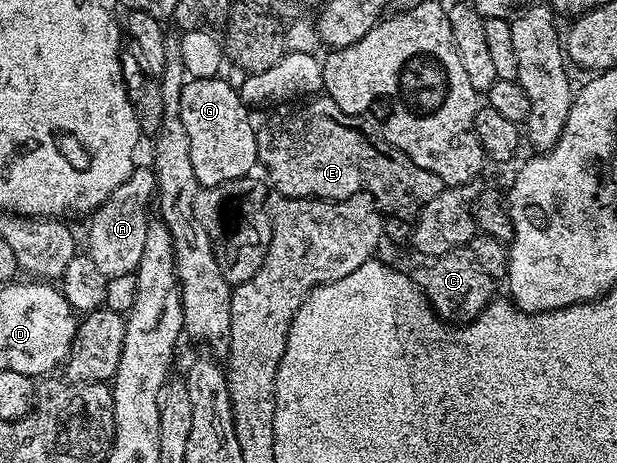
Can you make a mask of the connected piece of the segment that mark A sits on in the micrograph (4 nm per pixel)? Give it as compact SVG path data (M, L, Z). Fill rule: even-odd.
M137 165L132 175L122 184L118 184L118 188L110 192L108 199L90 214L92 223L88 226L86 253L107 279L135 274L142 260L146 228L150 221L148 202L150 206L156 193L156 175L147 165L144 166Z

